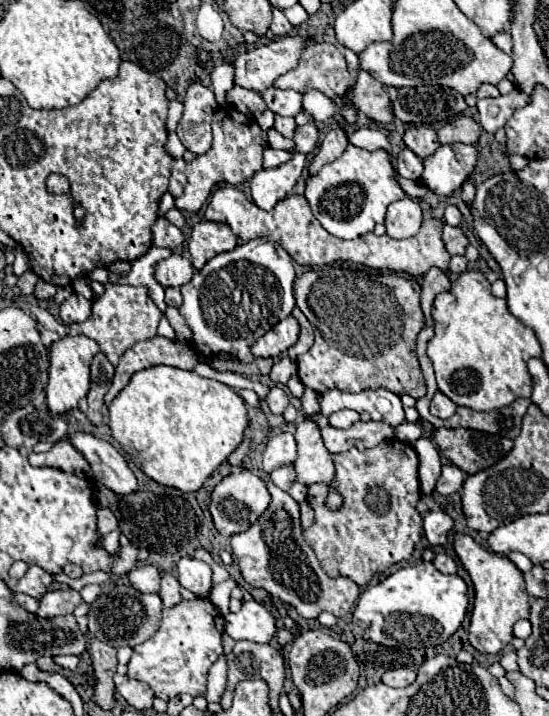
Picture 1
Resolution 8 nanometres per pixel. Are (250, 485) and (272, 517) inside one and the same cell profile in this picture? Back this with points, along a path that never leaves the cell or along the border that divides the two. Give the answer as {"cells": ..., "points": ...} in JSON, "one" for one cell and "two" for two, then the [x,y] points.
{"cells":"two","points":[[228,539],[235,534],[248,530],[257,522],[259,516],[267,510],[271,503],[271,495],[269,494],[266,482]]}

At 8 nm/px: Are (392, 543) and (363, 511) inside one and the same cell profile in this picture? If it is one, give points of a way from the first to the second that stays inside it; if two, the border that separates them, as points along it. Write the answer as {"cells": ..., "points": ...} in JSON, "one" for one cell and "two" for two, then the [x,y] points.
{"cells":"one","points":[[388,546]]}

